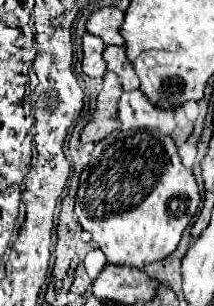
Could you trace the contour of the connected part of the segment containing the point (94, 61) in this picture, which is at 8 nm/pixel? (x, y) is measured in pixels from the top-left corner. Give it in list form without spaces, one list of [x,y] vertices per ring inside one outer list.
[[[83,35],[83,73],[91,79],[101,79],[105,75],[105,61],[103,61],[103,49],[105,43],[91,35]]]

